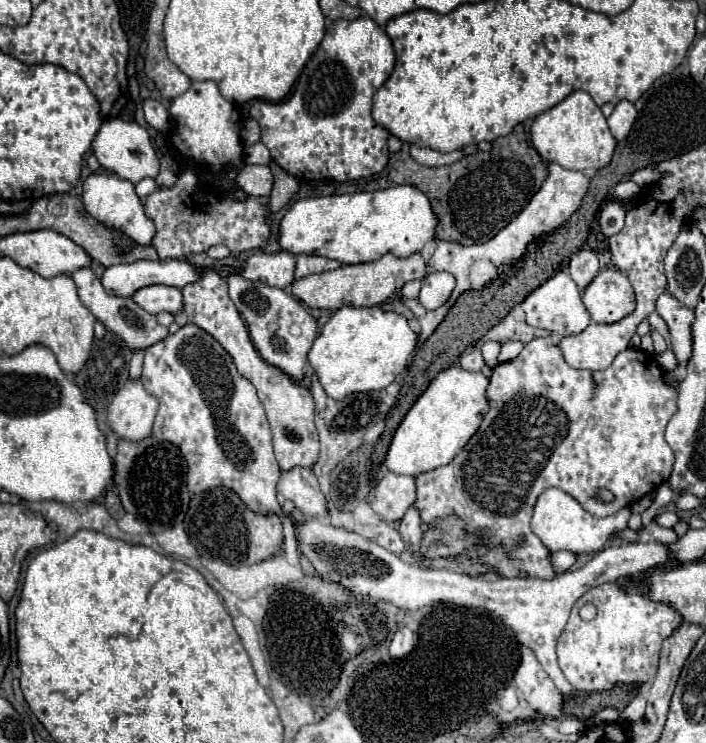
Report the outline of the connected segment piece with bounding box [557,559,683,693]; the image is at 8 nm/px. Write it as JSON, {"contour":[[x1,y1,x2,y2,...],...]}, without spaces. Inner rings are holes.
{"contour":[[667,559,663,565,649,567,635,577,619,577,617,581,601,583,577,599,571,609,571,617,557,639,559,667,577,691,591,693,613,689,619,683,633,683,637,687,651,683,657,673,661,643,679,625,683,625,683,617,669,603,649,599,649,587,645,579,657,569,679,567,681,563,677,559],[585,603,593,603,597,607,597,617,591,621,583,621,579,617,579,609]]}

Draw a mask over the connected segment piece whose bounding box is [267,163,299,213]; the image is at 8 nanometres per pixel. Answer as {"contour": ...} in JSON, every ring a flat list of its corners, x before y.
{"contour":[[271,163,271,171,273,171,273,177,275,177,275,185,273,185,273,191,269,195,267,209,269,209,269,213,277,213,299,191,299,179,293,177,293,175,289,175,277,163]]}

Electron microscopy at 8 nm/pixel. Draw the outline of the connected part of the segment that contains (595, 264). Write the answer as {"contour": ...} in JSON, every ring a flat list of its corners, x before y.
{"contour":[[583,247,581,251,577,251,569,265,567,265,569,275,573,277,573,281,577,283,577,287,583,291,585,285,589,285,589,281,593,281,593,277,599,273,599,259,597,253,591,251,589,247]]}

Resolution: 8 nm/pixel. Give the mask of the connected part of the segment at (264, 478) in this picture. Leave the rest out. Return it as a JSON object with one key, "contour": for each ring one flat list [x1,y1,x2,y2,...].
{"contour":[[189,323,181,327,175,335,169,335,165,341,151,345,145,351,141,383,147,393,159,401,153,435,161,441,173,443,187,461,189,493,201,493,211,487,227,487,233,489,241,497,241,501,255,513,279,517,283,515,275,489,281,469,273,455,271,429,263,405,251,381,239,375,231,355,219,345,215,337,211,337,201,327]]}

